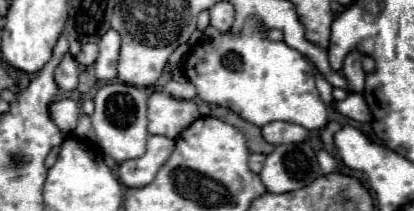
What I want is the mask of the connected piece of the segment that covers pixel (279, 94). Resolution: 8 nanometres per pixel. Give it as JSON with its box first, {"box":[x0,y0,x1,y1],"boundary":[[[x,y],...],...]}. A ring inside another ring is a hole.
{"box":[183,19,327,131],"boundary":[[[255,19],[247,21],[239,37],[227,31],[217,39],[195,45],[183,61],[183,73],[197,87],[205,103],[227,107],[253,125],[263,127],[271,121],[291,121],[313,131],[327,123],[327,107],[317,95],[309,59],[283,41],[269,41],[265,33],[257,31]]]}

